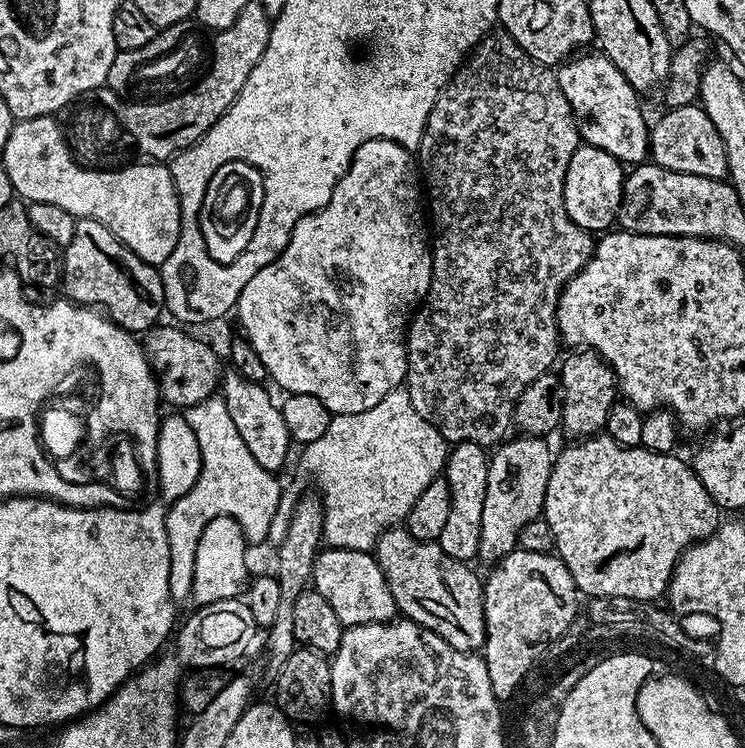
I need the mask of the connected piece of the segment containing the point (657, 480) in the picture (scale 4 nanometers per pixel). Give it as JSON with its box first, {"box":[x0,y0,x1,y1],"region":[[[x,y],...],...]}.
{"box":[542,434,721,601],"region":[[[597,434],[581,439],[579,442],[572,442],[572,445],[561,456],[559,453],[555,457],[550,482],[546,486],[542,519],[549,524],[550,530],[553,532],[555,555],[559,556],[561,562],[570,570],[577,589],[583,595],[585,592],[585,597],[611,598],[621,596],[631,600],[659,601],[667,593],[668,584],[672,581],[672,571],[676,569],[676,563],[680,561],[680,556],[686,549],[692,547],[697,540],[703,540],[704,537],[712,533],[721,523],[721,509],[710,498],[706,486],[702,486],[702,482],[696,477],[696,471],[693,470],[691,463],[687,459],[679,460],[677,456],[666,452],[651,452],[641,446],[627,448],[619,445],[616,441],[612,441],[607,434]]]}

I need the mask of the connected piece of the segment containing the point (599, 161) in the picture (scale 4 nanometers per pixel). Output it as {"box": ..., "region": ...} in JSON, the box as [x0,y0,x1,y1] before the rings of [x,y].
{"box":[566,143,625,234],"region":[[[581,143],[580,147],[574,150],[574,158],[570,158],[570,166],[566,166],[566,214],[570,214],[572,221],[587,232],[603,234],[609,231],[617,223],[620,214],[625,175],[625,165],[606,154],[606,150],[598,150],[594,146]]]}

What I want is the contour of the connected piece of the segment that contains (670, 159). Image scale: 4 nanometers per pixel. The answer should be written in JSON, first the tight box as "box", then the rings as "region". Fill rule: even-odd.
{"box":[648,103,728,179],"region":[[[699,103],[687,104],[668,108],[665,113],[650,128],[648,146],[651,163],[682,174],[698,174],[698,178],[725,179],[728,176],[726,146],[722,142],[722,134],[718,134],[717,127],[714,122],[710,122],[710,114],[706,114],[704,107]]]}

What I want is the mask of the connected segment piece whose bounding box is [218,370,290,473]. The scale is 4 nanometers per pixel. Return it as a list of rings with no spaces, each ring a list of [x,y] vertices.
[[[228,370],[220,377],[218,394],[226,402],[226,411],[230,413],[230,419],[233,420],[238,435],[242,437],[246,450],[250,450],[250,455],[258,458],[258,466],[279,473],[280,467],[288,460],[290,437],[283,411],[272,401],[272,396],[266,389],[264,384],[250,382],[241,372]]]

